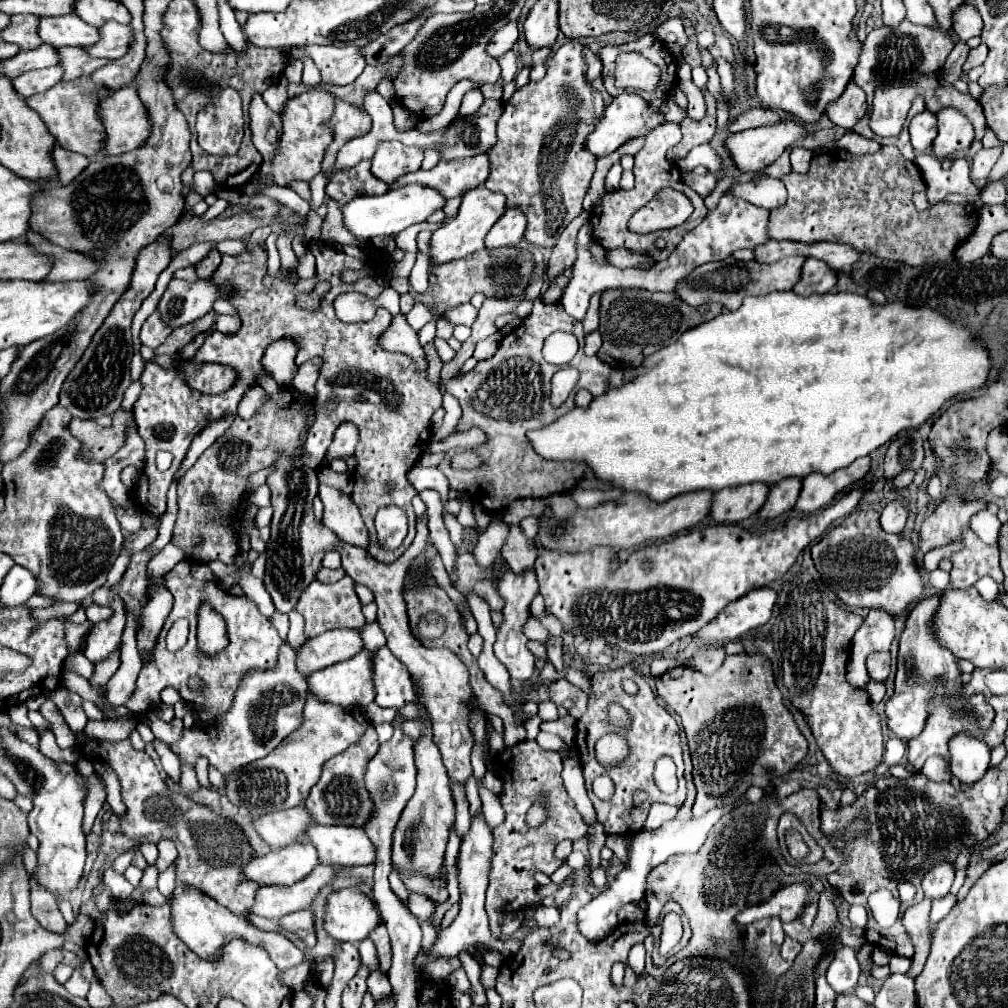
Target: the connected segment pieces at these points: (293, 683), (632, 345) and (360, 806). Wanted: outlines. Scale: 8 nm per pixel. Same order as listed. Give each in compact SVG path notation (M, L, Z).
M284 644L282 656L274 670L250 670L242 684L238 686L234 704L226 716L222 716L222 724L218 720L218 740L212 742L206 732L184 730L182 740L172 748L182 762L194 766L198 756L206 756L208 762L218 768L224 776L232 770L238 770L254 760L264 758L270 750L274 750L284 738L288 738L302 724L302 712L306 702L306 676L302 676L296 668L296 652Z
M606 290L600 298L600 334L602 346L598 358L614 370L636 368L646 356L658 352L660 348L676 342L686 330L708 322L722 314L722 304L702 304L688 306L674 292L648 292L648 290Z
M370 726L362 736L362 740L358 740L342 754L330 758L324 764L322 776L318 784L310 790L310 796L306 800L306 808L316 824L340 824L340 826L366 824L366 816L370 816L370 796L364 788L364 768L368 760L376 754L376 750L378 750L378 740L374 728Z

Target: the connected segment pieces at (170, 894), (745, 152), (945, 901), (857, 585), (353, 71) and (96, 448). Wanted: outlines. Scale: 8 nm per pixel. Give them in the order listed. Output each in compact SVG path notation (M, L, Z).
M174 864L164 870L160 876L158 876L158 890L166 896L166 900L172 900L174 898L174 888L176 888L176 880L174 880Z
M780 120L772 126L750 128L730 134L726 148L742 172L758 172L770 166L786 148L794 148L808 136L808 130L794 120Z
M948 894L946 898L938 898L932 902L932 912L930 912L930 924L936 926L942 918L946 918L946 914L954 908L954 904L957 903L956 896L954 894Z
M858 510L812 546L812 560L824 584L852 608L884 608L900 614L908 604L924 598L924 582L914 566L910 538L884 534L876 510Z
M308 45L290 48L294 59L310 57L322 72L326 84L352 84L364 70L366 60L362 48L356 46Z
M126 410L114 412L114 424L100 428L94 420L72 420L70 430L84 442L88 460L106 460L126 444L126 430L132 424L132 414Z

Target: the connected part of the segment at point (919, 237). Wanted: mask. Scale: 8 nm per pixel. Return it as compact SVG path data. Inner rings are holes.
M884 146L874 154L850 154L840 148L826 150L812 158L806 174L790 172L782 178L786 182L788 200L784 206L770 212L770 238L772 240L794 240L794 242L842 242L854 246L858 252L868 252L878 258L890 258L906 262L910 266L922 266L930 262L952 262L954 252L976 228L972 218L962 204L938 204L926 212L914 208L912 196L924 192L924 180L918 166L906 160L896 146Z

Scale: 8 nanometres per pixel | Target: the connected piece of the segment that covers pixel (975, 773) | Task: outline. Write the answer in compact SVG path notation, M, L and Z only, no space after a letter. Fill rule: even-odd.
M958 734L950 740L950 756L950 772L962 784L976 784L988 770L988 746L968 734Z

